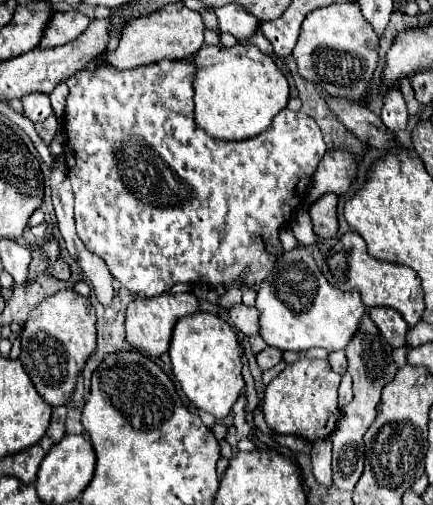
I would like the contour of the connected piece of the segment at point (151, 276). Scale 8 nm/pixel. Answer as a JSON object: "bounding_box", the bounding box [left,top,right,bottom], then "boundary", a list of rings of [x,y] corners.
{"bounding_box":[64,57,326,297],"boundary":[[[188,57],[188,59],[182,59],[182,61],[156,61],[156,63],[150,63],[150,65],[142,65],[138,69],[126,69],[126,71],[116,71],[112,65],[102,65],[98,69],[84,69],[84,71],[78,71],[74,73],[74,77],[70,77],[66,83],[70,87],[70,95],[68,95],[68,103],[66,103],[66,113],[64,113],[64,131],[66,131],[66,145],[64,145],[64,157],[66,157],[66,169],[68,169],[68,179],[72,183],[72,189],[74,189],[74,195],[76,195],[76,205],[74,205],[74,219],[76,219],[76,231],[78,231],[78,237],[84,241],[86,249],[96,253],[98,257],[104,259],[106,267],[110,269],[112,277],[120,281],[120,285],[124,285],[126,289],[130,289],[132,293],[136,293],[138,297],[156,297],[160,293],[166,293],[172,289],[172,285],[176,283],[200,283],[200,285],[218,285],[218,283],[224,283],[226,287],[230,287],[240,275],[244,275],[242,279],[242,289],[246,289],[250,283],[256,283],[256,289],[258,285],[264,281],[264,277],[272,271],[276,259],[282,255],[282,247],[280,247],[280,241],[278,241],[278,229],[290,221],[294,209],[300,205],[306,189],[308,189],[308,183],[320,163],[320,159],[324,157],[326,153],[326,143],[322,139],[322,133],[320,133],[320,127],[316,125],[316,121],[302,113],[302,111],[290,111],[288,107],[284,107],[274,119],[272,119],[272,125],[262,131],[258,137],[250,137],[246,141],[214,141],[214,137],[210,137],[208,133],[204,133],[202,129],[198,129],[198,125],[194,125],[194,73],[196,73],[196,63],[194,63],[194,57]]]}

